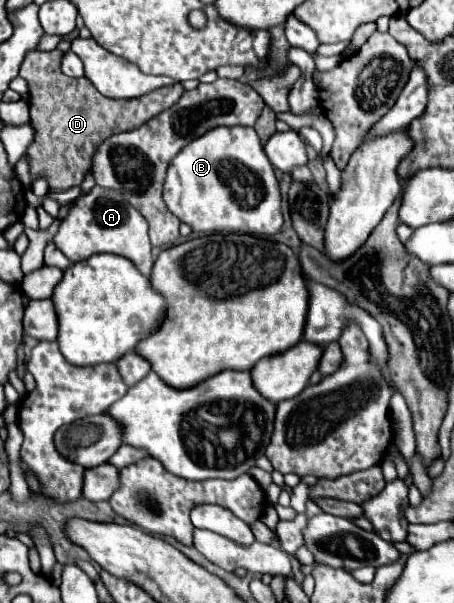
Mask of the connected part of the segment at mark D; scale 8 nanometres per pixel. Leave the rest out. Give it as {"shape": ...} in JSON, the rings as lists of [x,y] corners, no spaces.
{"shape":[[[58,49],[51,52],[31,50],[19,70],[19,76],[27,80],[29,86],[27,104],[31,110],[31,124],[35,126],[35,140],[27,150],[31,162],[31,178],[45,174],[53,192],[61,192],[83,182],[85,172],[93,164],[93,154],[105,138],[139,128],[141,124],[149,122],[149,118],[173,106],[185,92],[177,82],[173,86],[153,90],[141,98],[111,100],[103,94],[97,94],[85,76],[65,76],[59,68],[63,54]]]}

